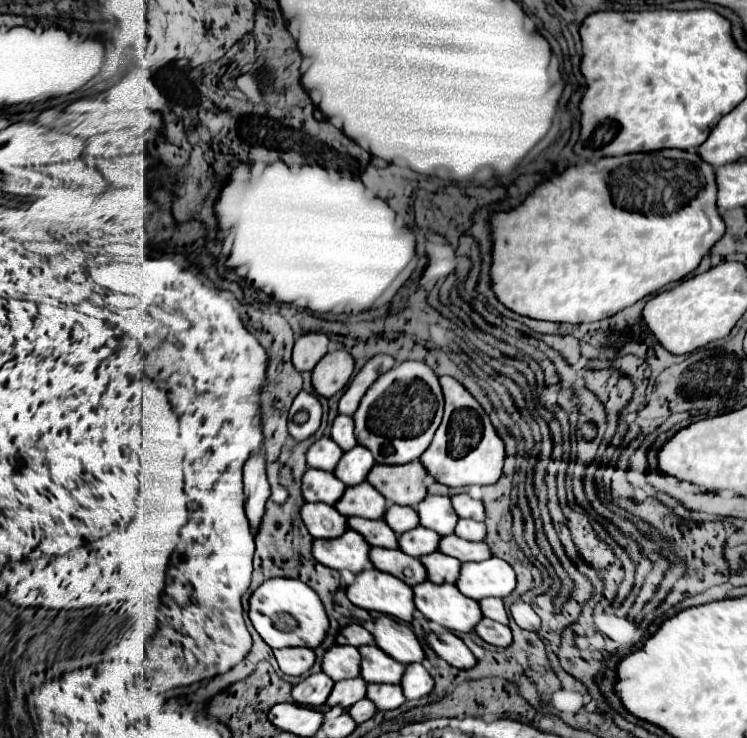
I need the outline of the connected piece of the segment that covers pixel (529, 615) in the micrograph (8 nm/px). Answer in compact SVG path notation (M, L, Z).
M516 602L510 606L510 616L516 620L516 624L524 630L532 630L532 632L538 632L540 626L542 626L542 620L540 616L532 610L530 604L526 602Z

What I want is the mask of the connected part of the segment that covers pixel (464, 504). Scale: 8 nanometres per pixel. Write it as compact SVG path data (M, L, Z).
M458 494L458 496L452 496L452 504L460 518L486 520L486 508L484 508L482 500L474 500L468 494Z

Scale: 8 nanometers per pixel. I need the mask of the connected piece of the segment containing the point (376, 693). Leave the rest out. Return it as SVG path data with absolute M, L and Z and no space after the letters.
M368 684L368 694L378 710L394 710L406 702L400 684Z

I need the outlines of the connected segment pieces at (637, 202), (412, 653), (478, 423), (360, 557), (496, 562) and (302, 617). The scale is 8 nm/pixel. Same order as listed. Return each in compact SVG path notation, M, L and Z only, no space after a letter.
M656 150L656 152L636 152L626 156L604 156L596 162L586 162L580 166L570 166L560 176L550 178L548 182L540 184L534 194L530 194L518 208L510 212L498 212L492 216L492 232L494 232L494 262L492 262L492 280L494 280L494 292L498 300L524 316L536 318L536 320L552 320L552 322L570 322L570 324L582 324L582 322L594 322L614 316L614 312L620 312L622 308L628 308L636 304L638 300L652 296L654 292L682 280L686 274L694 272L702 258L714 248L714 244L724 236L724 220L718 212L716 204L718 184L716 184L716 172L714 166L700 158L696 150Z
M380 616L372 634L376 644L402 664L422 662L426 658L424 646L414 630L390 616Z
M452 376L440 378L446 408L444 418L434 434L430 448L422 454L422 464L426 470L446 486L468 486L468 484L496 484L502 476L506 448L504 440L492 426L488 414L478 404L478 400Z
M348 530L334 540L316 540L314 558L336 570L352 570L354 574L370 566L372 546L356 530Z
M492 556L482 562L464 564L456 586L474 600L488 596L506 598L516 588L516 572L506 560Z
M270 578L260 588L256 588L250 598L248 616L258 634L266 638L266 644L270 644L270 648L286 646L316 648L324 642L326 632L330 628L330 618L318 592L306 582L294 578Z

